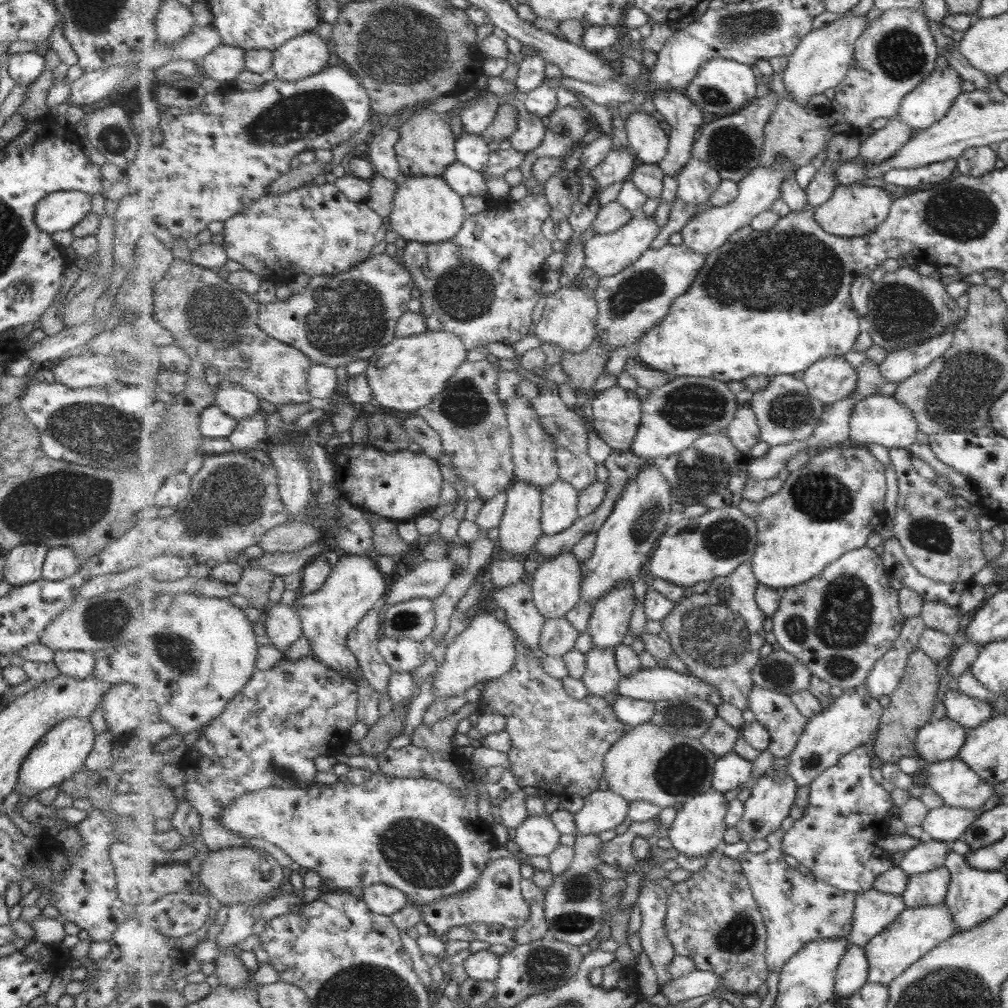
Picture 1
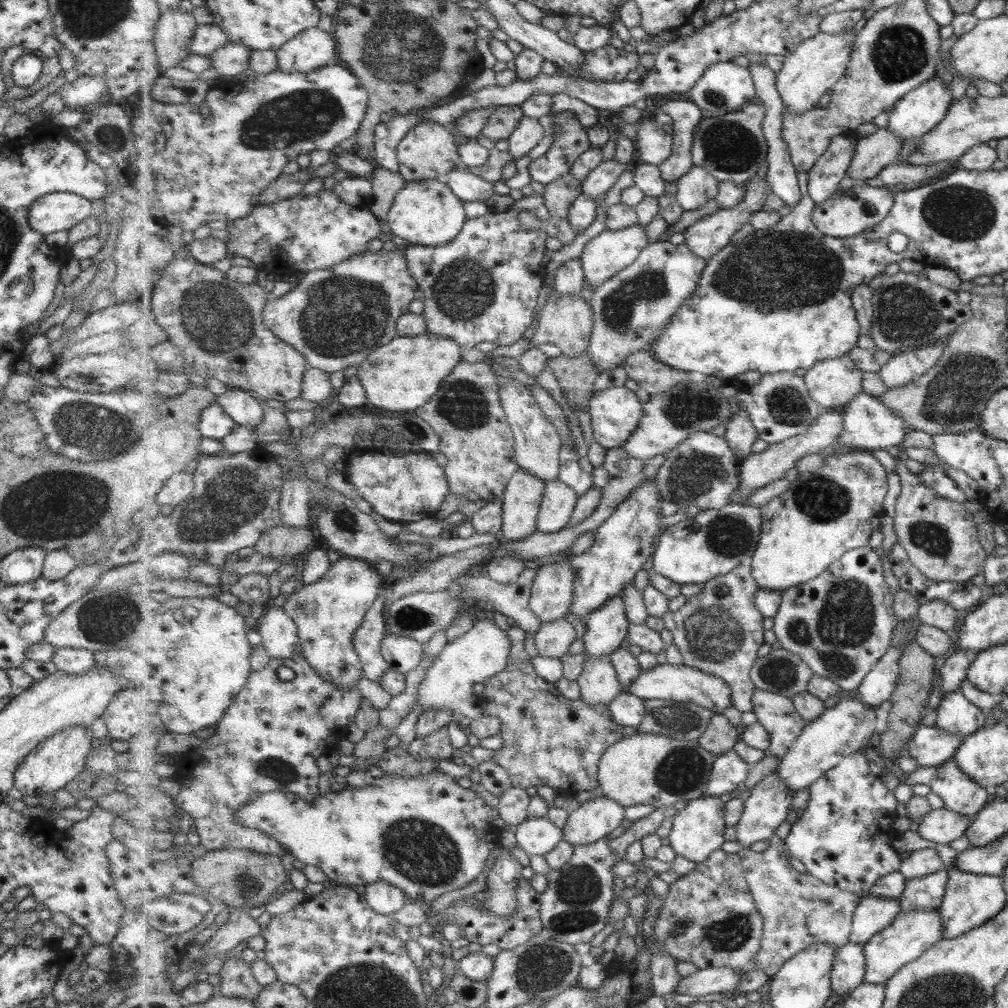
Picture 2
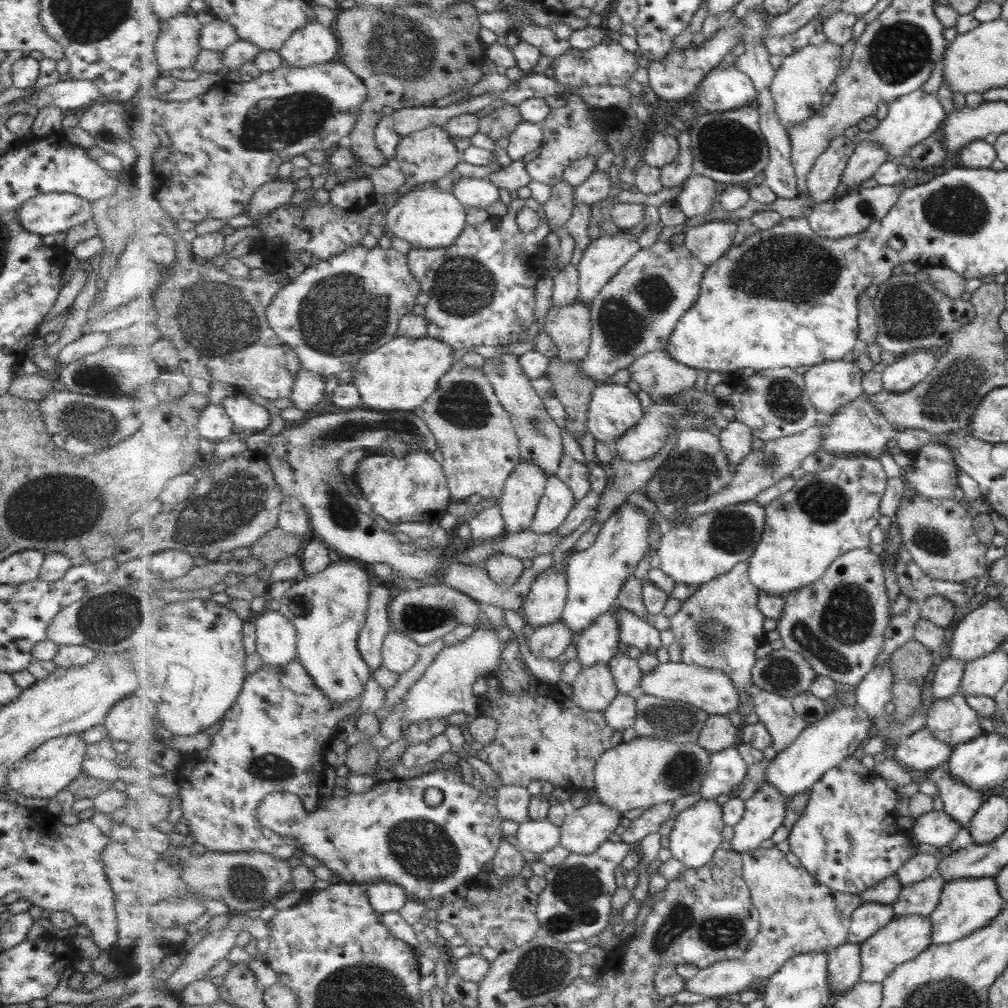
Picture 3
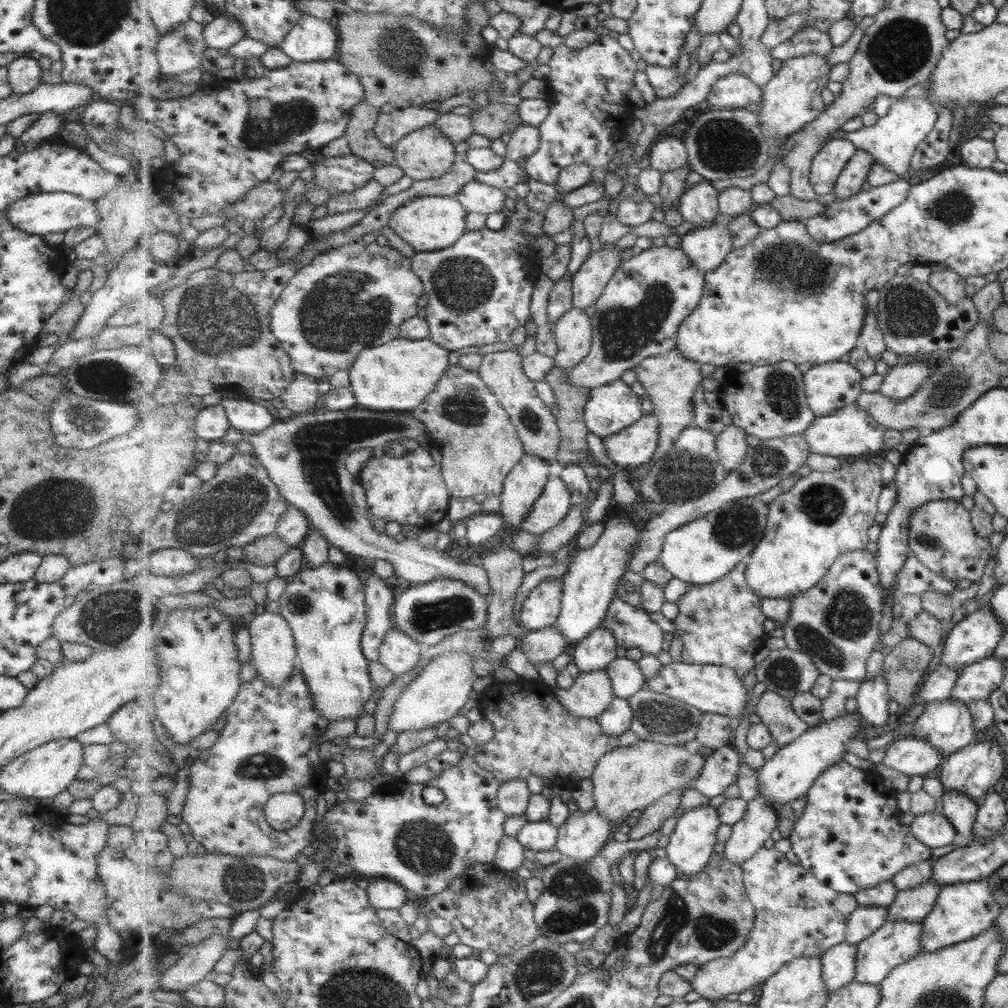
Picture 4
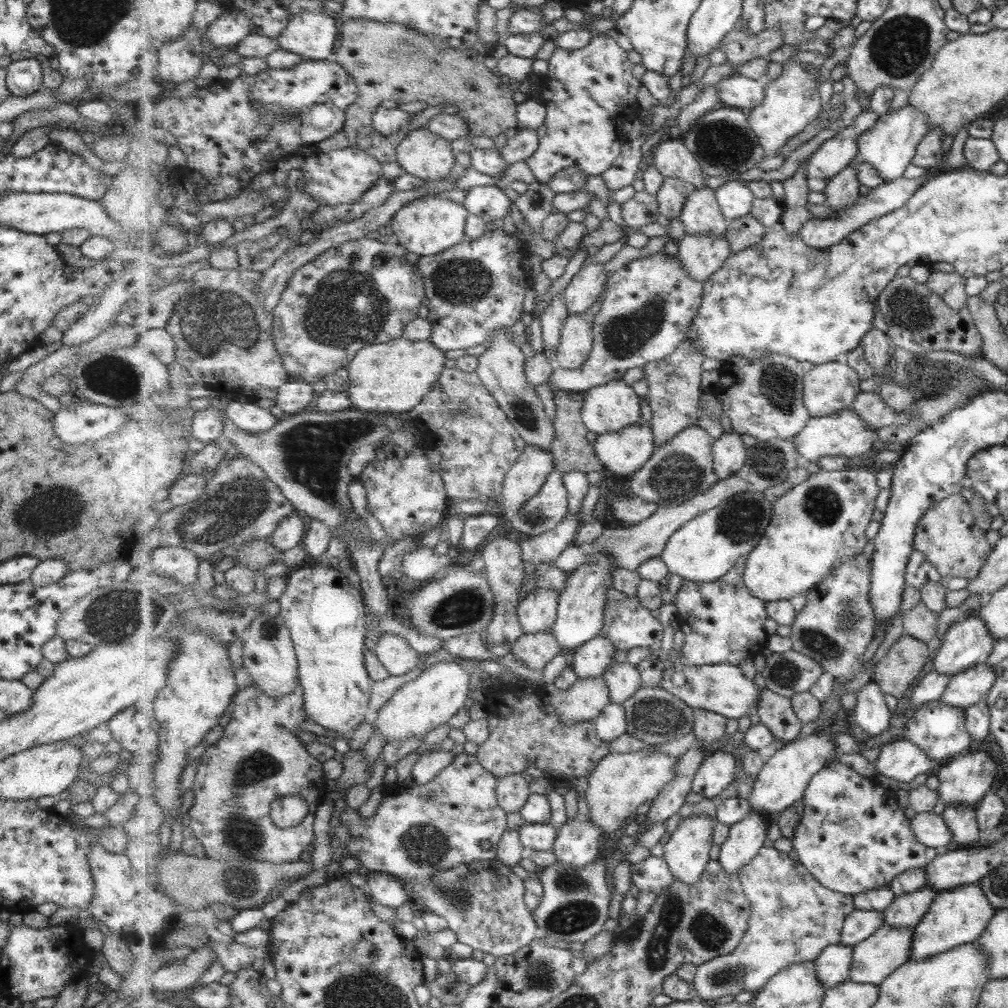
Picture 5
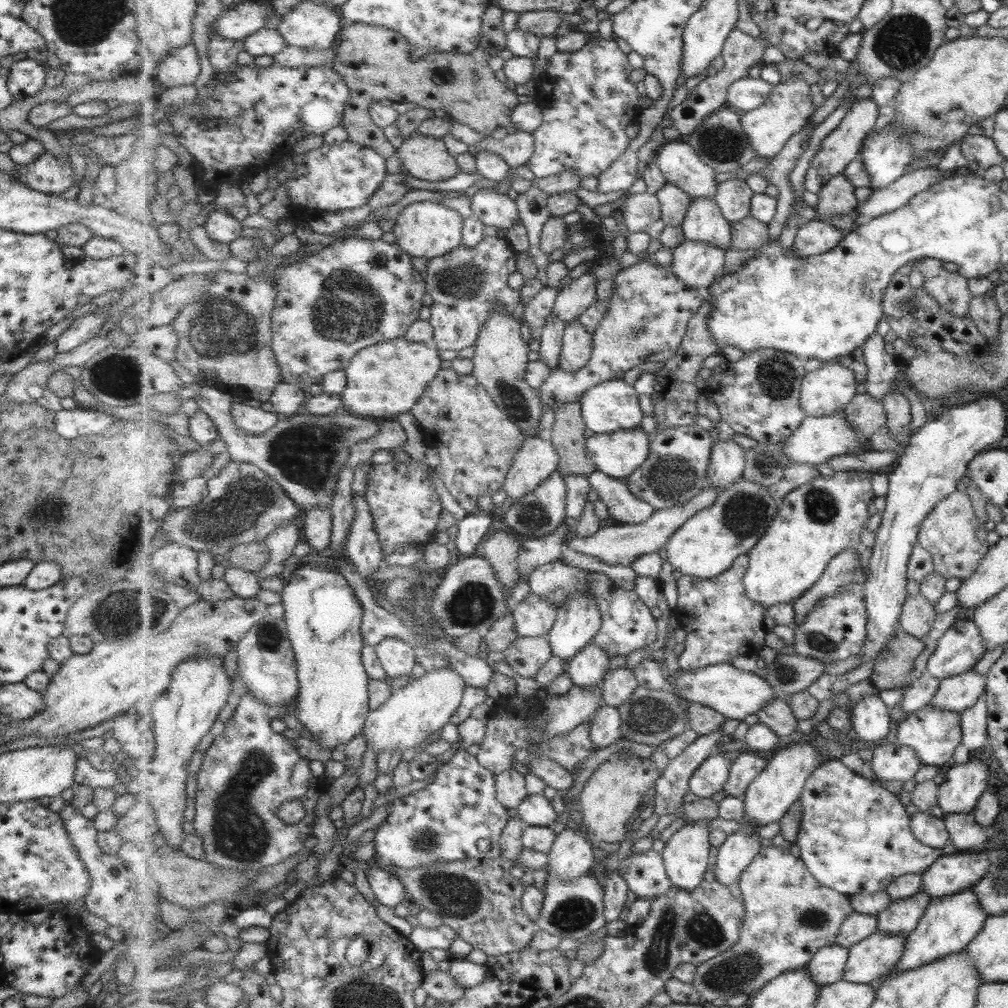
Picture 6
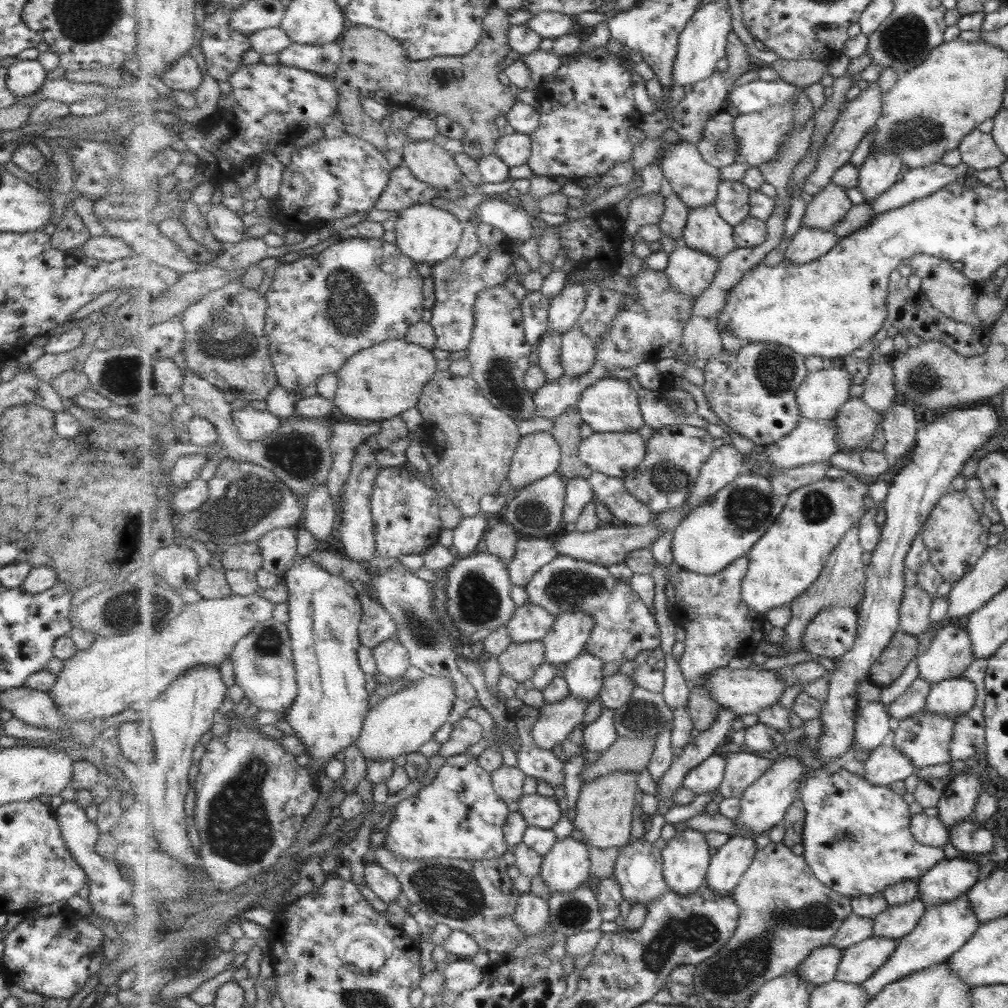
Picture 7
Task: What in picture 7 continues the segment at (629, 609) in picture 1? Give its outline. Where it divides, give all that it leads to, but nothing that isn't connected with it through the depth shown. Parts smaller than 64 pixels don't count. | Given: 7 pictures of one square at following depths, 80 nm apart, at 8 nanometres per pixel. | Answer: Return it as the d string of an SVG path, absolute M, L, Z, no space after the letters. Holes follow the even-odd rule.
M583 652L560 671L572 694L589 702L599 698L604 685L604 662L590 652Z

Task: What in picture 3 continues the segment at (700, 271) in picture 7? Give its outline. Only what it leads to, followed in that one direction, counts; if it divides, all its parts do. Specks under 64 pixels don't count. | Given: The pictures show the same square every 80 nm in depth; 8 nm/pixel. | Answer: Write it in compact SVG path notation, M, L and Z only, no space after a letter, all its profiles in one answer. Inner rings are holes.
M739 220L707 221L685 230L687 248L707 266L714 265L730 250L738 231Z

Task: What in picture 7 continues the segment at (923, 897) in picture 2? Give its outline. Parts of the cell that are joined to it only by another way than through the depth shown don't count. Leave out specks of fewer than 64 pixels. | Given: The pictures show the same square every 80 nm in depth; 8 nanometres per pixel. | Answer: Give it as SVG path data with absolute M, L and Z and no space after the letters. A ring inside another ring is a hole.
M919 897L903 904L889 905L887 910L880 912L875 918L873 918L873 937L888 938L896 941L902 939L904 936L909 935L910 932L918 926L919 921L923 918L923 915L926 914L926 910L926 904Z

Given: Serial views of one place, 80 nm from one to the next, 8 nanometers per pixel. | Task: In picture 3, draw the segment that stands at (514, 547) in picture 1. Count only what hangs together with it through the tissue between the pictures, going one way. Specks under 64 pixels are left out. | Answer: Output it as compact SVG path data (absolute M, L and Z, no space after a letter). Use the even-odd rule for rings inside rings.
M520 463L515 468L506 482L503 496L499 499L506 534L532 528L549 480L547 473L539 465Z

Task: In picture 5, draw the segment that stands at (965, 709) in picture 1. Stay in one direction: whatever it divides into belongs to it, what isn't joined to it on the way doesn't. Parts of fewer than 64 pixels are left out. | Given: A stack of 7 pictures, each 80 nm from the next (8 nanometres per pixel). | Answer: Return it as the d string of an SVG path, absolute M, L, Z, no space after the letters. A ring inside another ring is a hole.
M940 700L923 705L915 711L914 715L907 721L904 738L917 743L931 758L935 766L951 759L956 752L968 748L970 734L964 727L964 709L946 705Z

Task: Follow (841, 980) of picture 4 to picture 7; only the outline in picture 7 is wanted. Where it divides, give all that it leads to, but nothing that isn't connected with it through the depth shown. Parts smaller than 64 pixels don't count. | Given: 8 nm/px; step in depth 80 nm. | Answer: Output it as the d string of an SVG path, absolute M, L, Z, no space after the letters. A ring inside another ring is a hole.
M831 945L820 947L815 949L795 972L811 986L830 983L836 979L842 959L843 949Z

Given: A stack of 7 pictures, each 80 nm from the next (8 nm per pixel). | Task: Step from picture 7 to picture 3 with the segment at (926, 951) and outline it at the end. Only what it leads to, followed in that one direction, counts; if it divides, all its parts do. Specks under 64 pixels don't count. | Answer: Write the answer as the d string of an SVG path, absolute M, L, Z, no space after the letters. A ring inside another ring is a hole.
M993 877L962 878L945 882L941 898L930 914L933 925L931 944L950 944L963 939L973 930L987 926L1003 905L1002 898L997 894Z

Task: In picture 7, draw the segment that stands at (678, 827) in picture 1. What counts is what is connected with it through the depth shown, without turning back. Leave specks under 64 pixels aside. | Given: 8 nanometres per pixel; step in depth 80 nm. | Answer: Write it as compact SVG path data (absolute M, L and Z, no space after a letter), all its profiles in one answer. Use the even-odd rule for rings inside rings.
M691 829L677 832L663 849L663 876L670 891L683 896L699 892L706 883L711 858L703 833Z

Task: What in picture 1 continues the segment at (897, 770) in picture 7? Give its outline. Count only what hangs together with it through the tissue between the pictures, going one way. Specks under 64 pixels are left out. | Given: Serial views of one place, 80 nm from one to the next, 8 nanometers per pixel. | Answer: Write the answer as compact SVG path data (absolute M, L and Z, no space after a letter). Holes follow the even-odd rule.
M947 717L932 718L918 734L916 747L920 758L929 764L955 757L964 743L965 731Z

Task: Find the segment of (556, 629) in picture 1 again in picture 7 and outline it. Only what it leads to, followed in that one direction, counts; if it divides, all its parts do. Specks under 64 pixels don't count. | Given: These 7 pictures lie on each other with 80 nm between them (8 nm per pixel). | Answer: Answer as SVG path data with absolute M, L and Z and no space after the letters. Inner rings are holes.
M512 641L508 649L498 657L502 671L518 683L522 683L533 678L535 670L545 662L545 645L541 641Z

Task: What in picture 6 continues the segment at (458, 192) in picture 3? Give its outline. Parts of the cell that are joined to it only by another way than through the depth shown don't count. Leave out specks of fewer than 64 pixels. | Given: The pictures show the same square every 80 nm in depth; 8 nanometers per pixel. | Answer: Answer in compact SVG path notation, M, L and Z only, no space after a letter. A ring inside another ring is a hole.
M491 187L479 189L471 198L469 207L470 214L482 220L486 226L499 227L500 229L508 230L513 228L513 224L520 219L520 212L516 199L511 200L506 194L496 191Z

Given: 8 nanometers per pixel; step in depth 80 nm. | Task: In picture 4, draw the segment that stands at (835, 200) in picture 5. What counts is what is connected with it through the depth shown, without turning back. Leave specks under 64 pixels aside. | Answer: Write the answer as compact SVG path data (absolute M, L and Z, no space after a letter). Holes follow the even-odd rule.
M858 149L837 179L833 192L835 199L848 199L850 195L861 191L875 163L873 155L866 150Z

